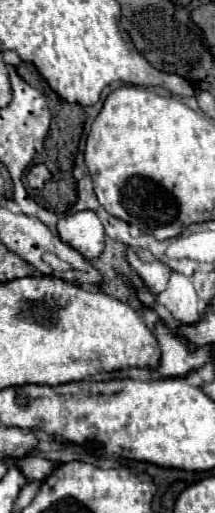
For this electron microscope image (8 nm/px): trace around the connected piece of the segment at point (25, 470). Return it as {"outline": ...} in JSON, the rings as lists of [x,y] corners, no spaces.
{"outline":[[[25,457],[17,461],[19,471],[33,481],[43,481],[43,477],[47,477],[47,473],[51,473],[51,469],[55,467],[55,463],[41,459],[41,457]]]}

